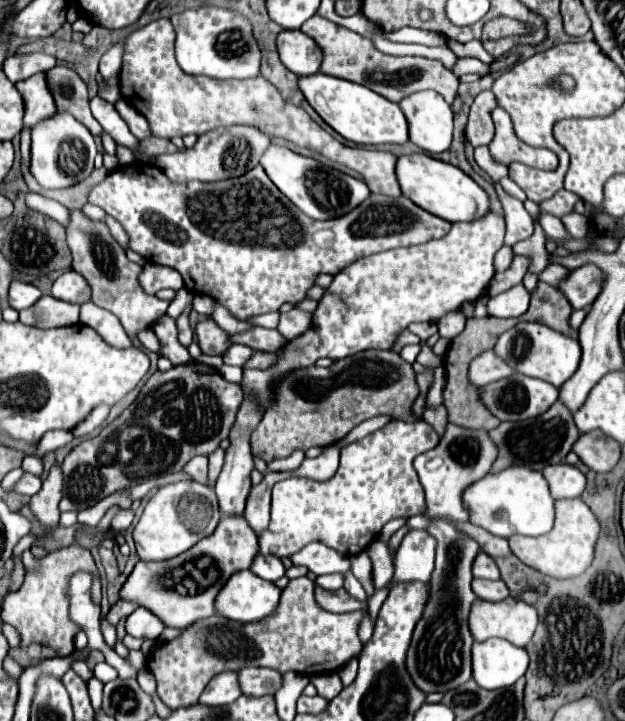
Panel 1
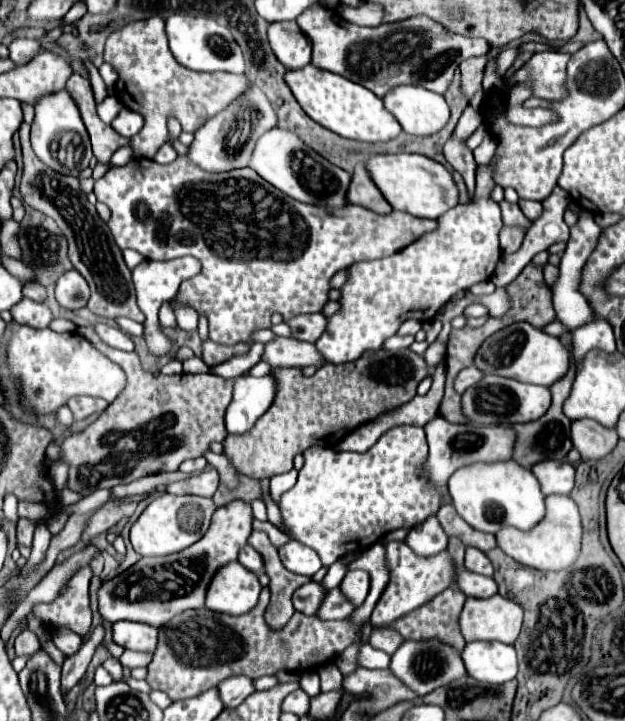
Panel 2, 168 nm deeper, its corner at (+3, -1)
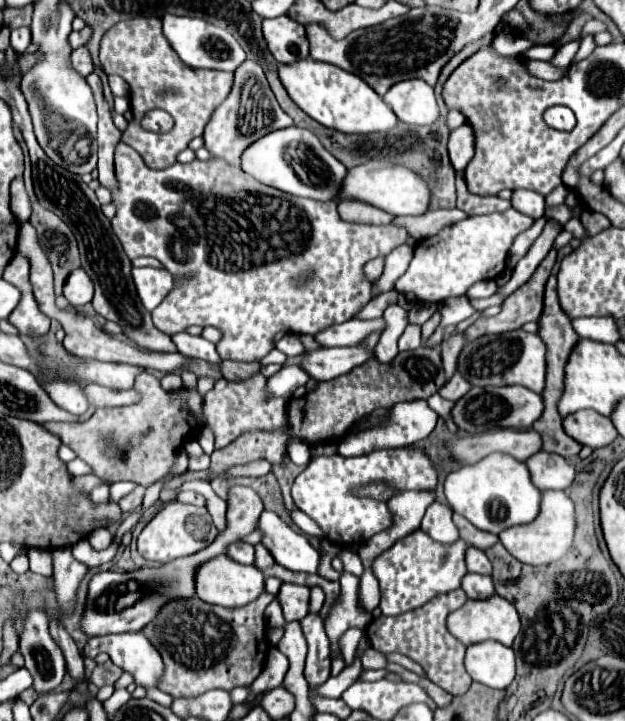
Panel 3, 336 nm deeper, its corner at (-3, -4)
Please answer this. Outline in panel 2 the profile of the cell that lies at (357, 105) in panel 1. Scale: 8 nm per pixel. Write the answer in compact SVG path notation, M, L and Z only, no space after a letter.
M307 64L299 70L287 70L285 82L309 118L313 118L317 124L325 126L327 130L343 138L363 140L363 142L387 142L387 140L393 140L401 132L399 122L383 106L381 98L377 98L371 90L347 80L341 74Z

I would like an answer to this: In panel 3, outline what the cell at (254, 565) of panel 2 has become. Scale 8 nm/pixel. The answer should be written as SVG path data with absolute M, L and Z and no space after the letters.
M237 541L237 543L229 545L227 555L229 555L233 561L243 563L243 565L253 565L253 563L255 563L255 549L253 549L253 545L249 545L249 543L245 543L245 541L241 541L241 543Z

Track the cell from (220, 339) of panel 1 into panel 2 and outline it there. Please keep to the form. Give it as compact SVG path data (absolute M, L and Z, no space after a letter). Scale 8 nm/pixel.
M207 340L207 342L203 344L203 362L205 362L207 366L217 366L217 364L227 362L227 360L233 358L233 356L247 354L247 352L249 352L249 346L247 346L247 344L235 344L233 348L229 348L229 346L213 344L211 340Z

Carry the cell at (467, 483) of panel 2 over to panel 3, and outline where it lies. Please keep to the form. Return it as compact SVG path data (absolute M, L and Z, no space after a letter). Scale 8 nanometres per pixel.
M493 453L475 465L451 471L445 479L445 497L455 513L495 535L507 527L531 523L541 507L541 491L531 483L527 465L505 453Z

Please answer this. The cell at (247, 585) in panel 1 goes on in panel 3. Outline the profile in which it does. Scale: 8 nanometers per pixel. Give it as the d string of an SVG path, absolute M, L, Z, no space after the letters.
M227 555L215 557L215 559L207 561L203 567L199 567L195 581L197 581L197 585L195 585L197 597L205 603L221 605L221 607L243 607L265 591L265 577L255 565L241 565L233 559L229 559Z

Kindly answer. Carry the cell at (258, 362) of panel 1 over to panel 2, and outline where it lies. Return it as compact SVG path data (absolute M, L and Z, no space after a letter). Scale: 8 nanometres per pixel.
M409 348L395 352L365 352L359 360L347 364L325 364L313 376L305 378L297 368L271 370L277 380L277 396L271 408L245 434L229 434L223 440L223 454L231 458L237 472L251 478L271 478L293 468L295 454L311 446L335 448L357 426L371 422L381 412L413 400L417 386L429 376L423 356Z

